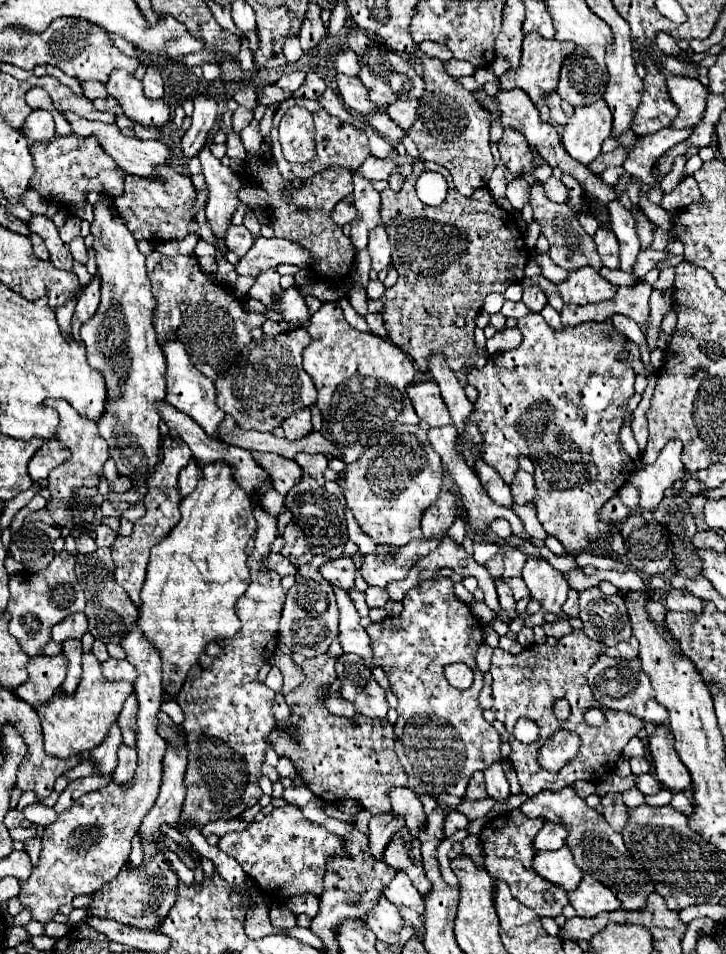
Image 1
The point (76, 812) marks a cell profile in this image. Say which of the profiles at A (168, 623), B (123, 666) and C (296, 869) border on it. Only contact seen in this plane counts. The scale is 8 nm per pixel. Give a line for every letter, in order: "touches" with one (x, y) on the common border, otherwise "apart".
A: touches (155, 649)
B: touches (133, 667)
C: apart

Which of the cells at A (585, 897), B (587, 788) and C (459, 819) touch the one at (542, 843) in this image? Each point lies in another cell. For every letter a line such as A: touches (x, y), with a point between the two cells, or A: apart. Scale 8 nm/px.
A: apart
B: apart
C: apart

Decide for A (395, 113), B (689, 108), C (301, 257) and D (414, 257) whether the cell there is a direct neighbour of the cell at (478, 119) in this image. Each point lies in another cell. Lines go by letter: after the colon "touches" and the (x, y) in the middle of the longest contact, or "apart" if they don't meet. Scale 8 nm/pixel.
A: touches (415, 116)
B: apart
C: apart
D: touches (450, 178)

